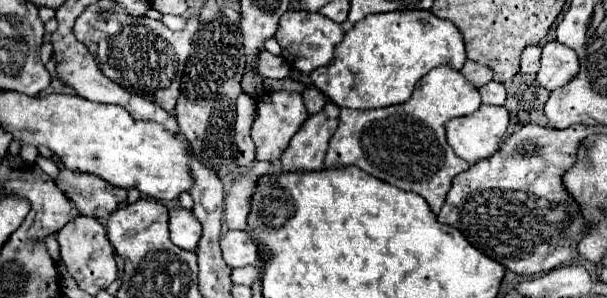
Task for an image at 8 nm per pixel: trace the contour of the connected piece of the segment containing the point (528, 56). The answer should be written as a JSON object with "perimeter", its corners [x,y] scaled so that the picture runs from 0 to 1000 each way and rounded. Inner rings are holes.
{"perimeter":[[[888,151],[865,158],[862,185],[858,185],[858,245],[885,245],[888,198],[891,198],[891,158]]]}

